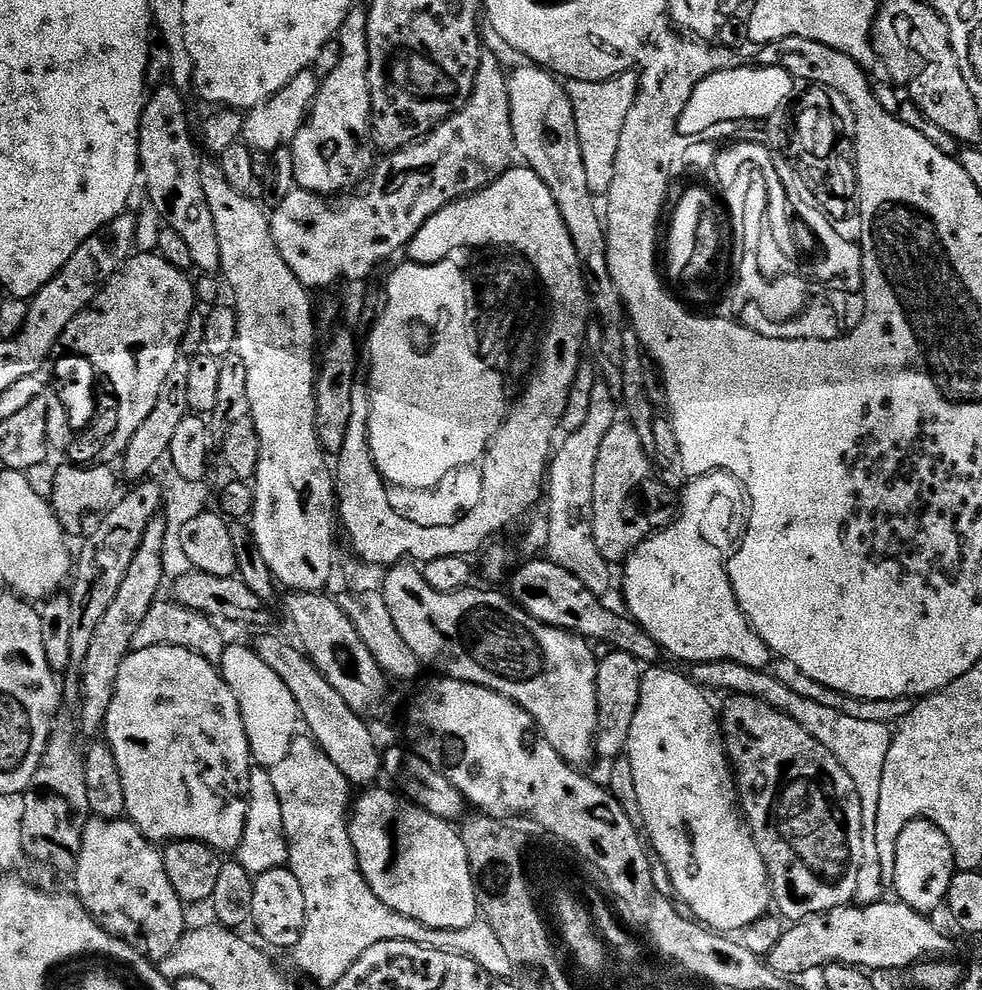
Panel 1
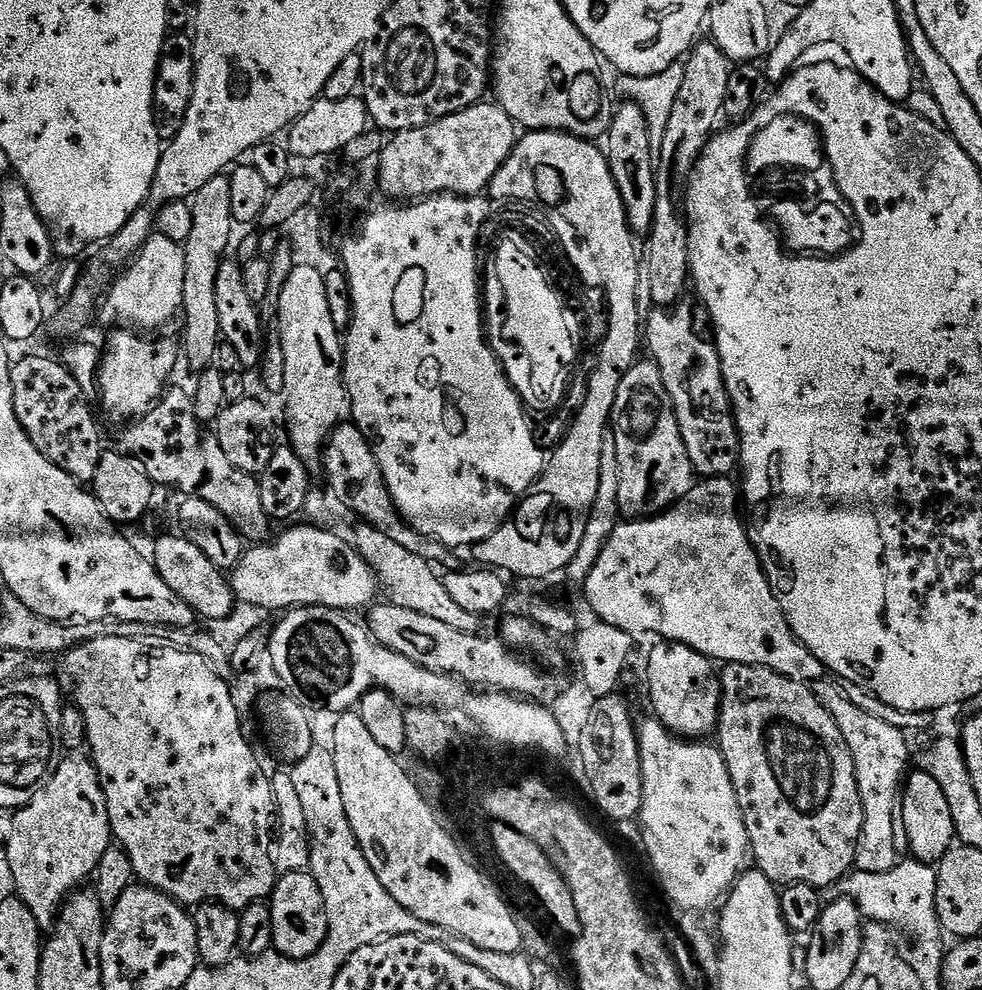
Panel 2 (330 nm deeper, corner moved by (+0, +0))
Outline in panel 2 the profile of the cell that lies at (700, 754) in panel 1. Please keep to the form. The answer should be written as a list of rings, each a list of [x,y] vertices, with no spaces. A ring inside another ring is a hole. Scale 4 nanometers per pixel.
[[[656,642],[648,656],[648,696],[652,699],[655,719],[659,720],[669,732],[681,738],[704,738],[707,732],[715,733],[720,719],[722,680],[715,672],[713,661],[695,652],[685,644],[675,644],[668,648],[663,642]]]

